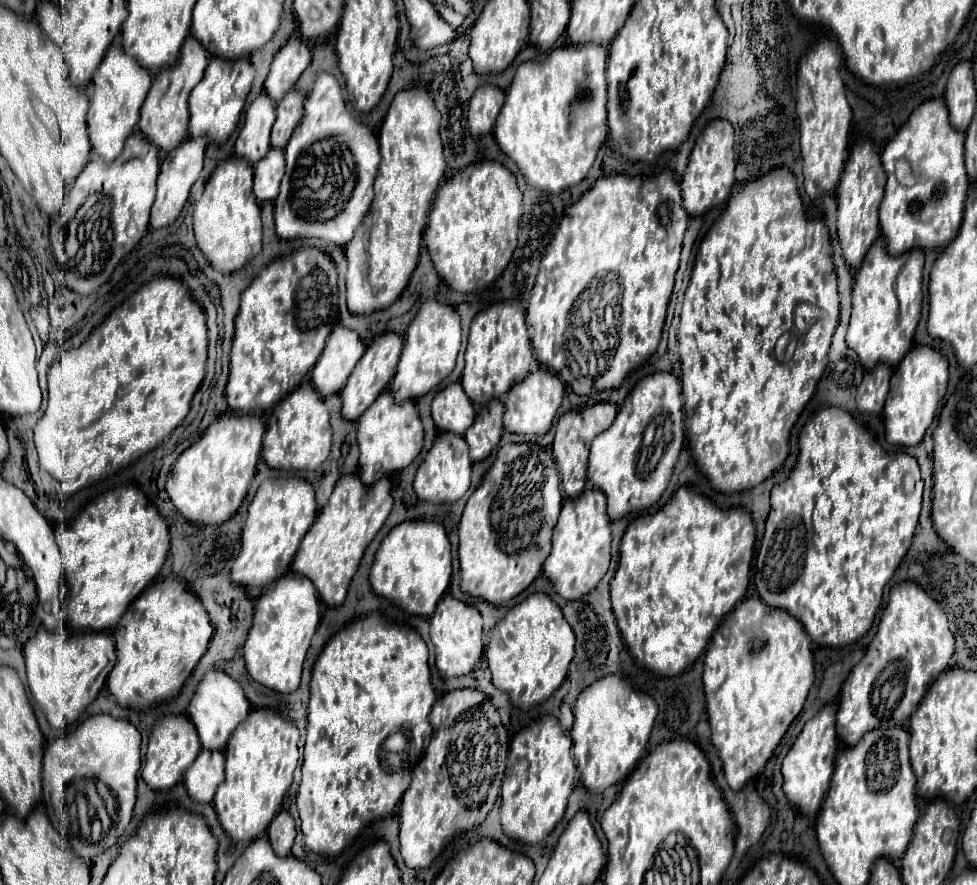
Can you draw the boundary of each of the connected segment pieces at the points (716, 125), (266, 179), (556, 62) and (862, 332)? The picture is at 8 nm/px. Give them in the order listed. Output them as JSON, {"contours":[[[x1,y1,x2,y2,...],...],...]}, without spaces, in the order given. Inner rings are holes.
{"contours":[[[716,118,708,122,706,128,700,132,682,180,684,208,688,210,690,216,700,216,706,210,728,200,730,190,734,186,734,148,732,146,734,146,734,130,728,120]],[[270,148,266,156,254,164,254,196,258,202,272,202,278,196,284,174,284,150]],[[572,44,572,46,554,48,544,60,528,60,516,68,514,80,506,92,506,102,496,118,494,136,496,136,500,150,516,162,516,166,524,174,528,186,544,190,544,192,560,194,566,188,576,186,578,182,582,182,586,178,586,174,592,168,596,154,608,134,606,94,604,94,604,91,607,91,606,58,608,58,608,52,600,44,584,44,584,46],[586,91,597,93,592,94,592,96,596,96,596,98,592,98,592,116,584,116,584,122,574,122,572,104,576,102,578,96,583,95]],[[878,238,872,244,862,266,856,270,846,344,858,354,868,370,874,368,876,362,894,366,904,358,906,350,912,348,914,330,922,310,922,270,924,250,908,250,900,256,892,256,884,238]]]}

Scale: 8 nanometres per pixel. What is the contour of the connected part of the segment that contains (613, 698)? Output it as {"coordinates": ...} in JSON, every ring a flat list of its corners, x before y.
{"coordinates":[[608,674,580,692,572,712,574,726,570,736,582,784,590,792,602,792,608,786,626,780,646,752,650,730,658,714,654,698,634,690,626,676]]}

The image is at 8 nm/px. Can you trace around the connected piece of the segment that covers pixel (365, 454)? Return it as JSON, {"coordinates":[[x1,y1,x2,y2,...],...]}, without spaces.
{"coordinates":[[384,390,372,406,358,418,358,448,360,448,360,478,374,482,384,474,396,474,406,468,422,450,422,422,412,400,394,402,390,390]]}

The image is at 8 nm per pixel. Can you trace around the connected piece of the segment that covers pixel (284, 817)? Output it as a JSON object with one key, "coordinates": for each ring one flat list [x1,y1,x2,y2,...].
{"coordinates":[[282,810,270,824,268,828,268,840,272,844,272,850,278,854,278,856,288,856,290,854,290,848,294,844,294,838,296,838,296,828,294,828,294,820,292,816]]}

